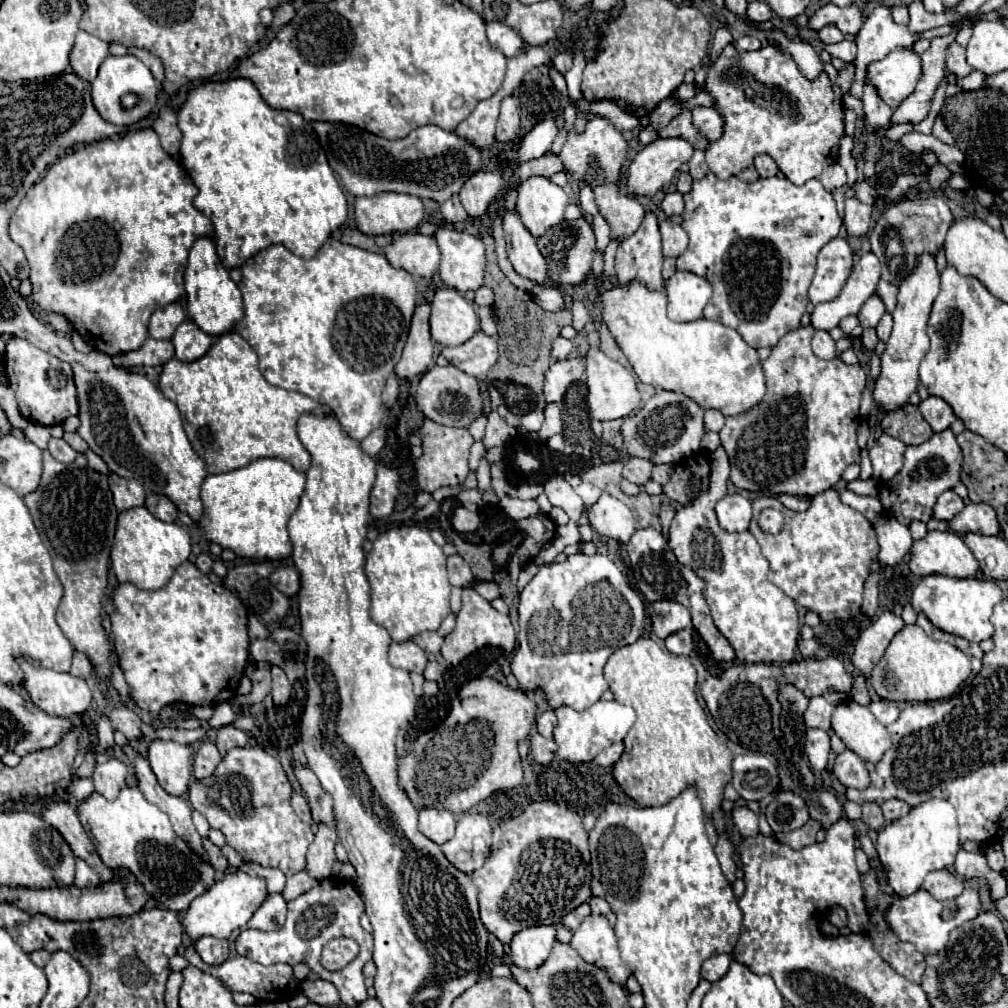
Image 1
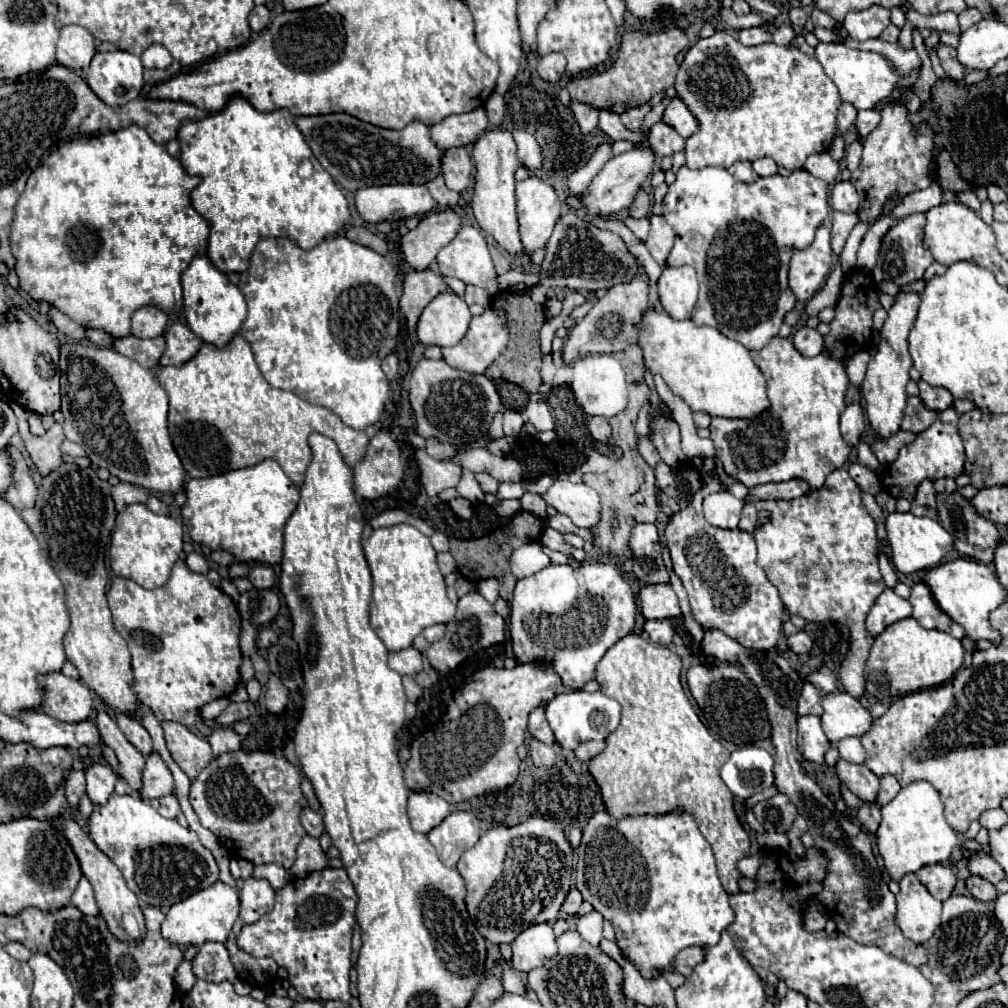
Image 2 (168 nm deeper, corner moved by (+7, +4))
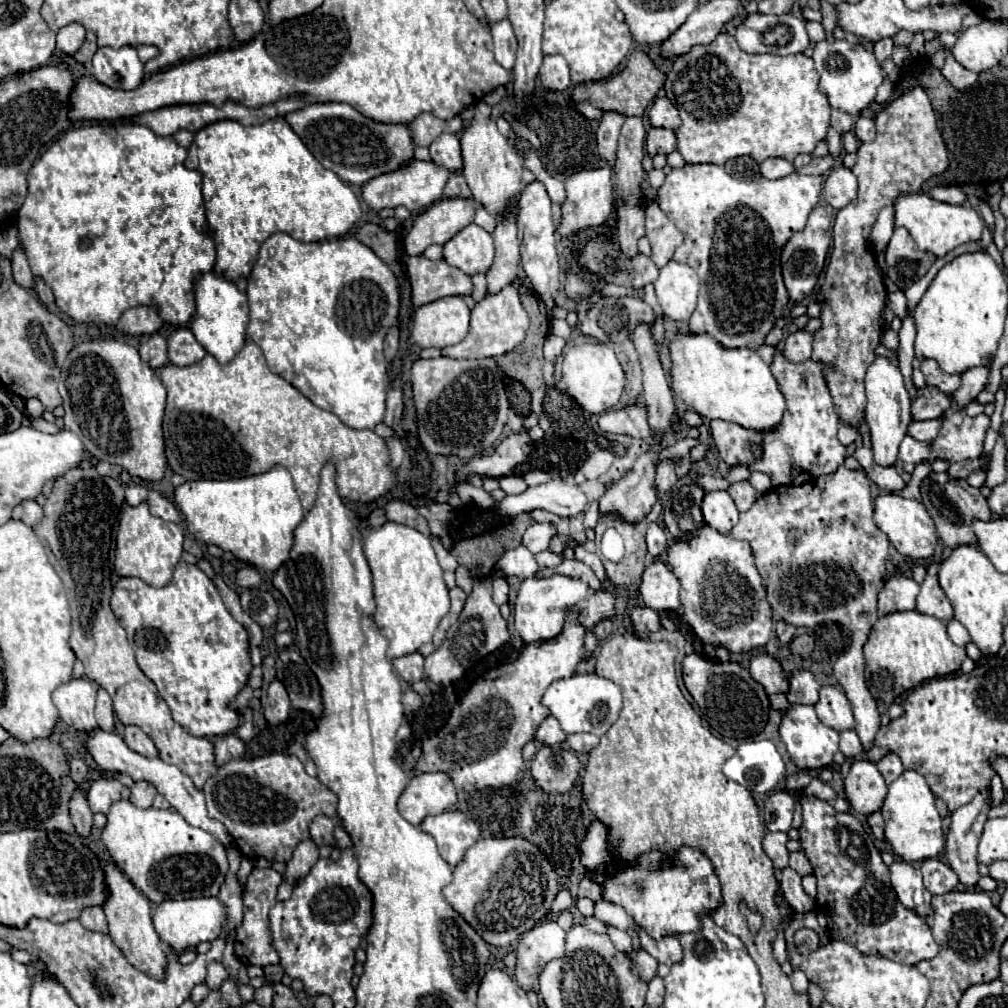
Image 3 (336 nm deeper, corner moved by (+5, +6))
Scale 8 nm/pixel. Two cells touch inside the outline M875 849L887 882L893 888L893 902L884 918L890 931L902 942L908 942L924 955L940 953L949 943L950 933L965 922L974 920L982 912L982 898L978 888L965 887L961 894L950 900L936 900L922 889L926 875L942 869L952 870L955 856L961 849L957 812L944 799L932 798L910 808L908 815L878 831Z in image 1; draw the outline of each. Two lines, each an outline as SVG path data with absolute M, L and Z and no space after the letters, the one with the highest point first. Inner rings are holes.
M938 798L911 807L908 815L884 825L877 837L878 859L897 897L910 896L921 890L926 875L932 871L952 870L955 856L961 849L957 812L950 802Z
M965 887L961 894L950 900L936 900L926 890L917 890L910 896L893 897L884 918L890 931L902 942L908 942L924 955L940 953L949 943L950 933L965 922L974 920L982 912L982 898L978 888Z

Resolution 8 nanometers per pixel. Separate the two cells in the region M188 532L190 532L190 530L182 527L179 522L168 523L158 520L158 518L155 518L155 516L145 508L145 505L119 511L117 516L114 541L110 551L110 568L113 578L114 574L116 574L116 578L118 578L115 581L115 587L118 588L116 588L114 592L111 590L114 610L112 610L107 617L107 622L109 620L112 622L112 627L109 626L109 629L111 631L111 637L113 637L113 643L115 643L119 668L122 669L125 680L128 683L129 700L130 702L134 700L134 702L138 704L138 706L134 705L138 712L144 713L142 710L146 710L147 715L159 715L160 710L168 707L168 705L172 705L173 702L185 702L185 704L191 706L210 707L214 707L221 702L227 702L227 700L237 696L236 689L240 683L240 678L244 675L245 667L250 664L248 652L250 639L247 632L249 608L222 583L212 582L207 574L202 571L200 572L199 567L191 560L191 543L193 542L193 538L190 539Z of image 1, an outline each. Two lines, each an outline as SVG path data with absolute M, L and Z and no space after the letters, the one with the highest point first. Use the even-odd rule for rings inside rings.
M145 505L119 511L110 551L111 574L113 578L116 574L116 584L132 583L141 590L162 588L172 578L176 568L192 558L193 538L190 539L188 532L190 530L182 527L179 522L168 523L158 520Z
M192 560L180 564L167 584L162 586L162 588L158 588L158 590L141 590L132 583L119 583L115 587L118 588L114 592L111 590L114 610L107 617L107 622L109 620L112 622L112 627L109 626L109 629L111 637L113 637L113 643L115 643L115 651L119 661L118 665L122 669L125 680L128 683L129 700L130 702L134 700L138 704L138 706L134 705L138 712L144 713L142 710L146 710L147 715L159 715L160 710L168 707L168 705L172 705L173 702L185 702L185 704L191 706L214 707L216 704L227 702L227 700L237 696L236 689L240 683L240 678L244 675L245 667L250 664L248 652L250 639L247 632L249 608L245 606L240 598L232 594L222 583L212 582L207 574L200 572L199 567Z

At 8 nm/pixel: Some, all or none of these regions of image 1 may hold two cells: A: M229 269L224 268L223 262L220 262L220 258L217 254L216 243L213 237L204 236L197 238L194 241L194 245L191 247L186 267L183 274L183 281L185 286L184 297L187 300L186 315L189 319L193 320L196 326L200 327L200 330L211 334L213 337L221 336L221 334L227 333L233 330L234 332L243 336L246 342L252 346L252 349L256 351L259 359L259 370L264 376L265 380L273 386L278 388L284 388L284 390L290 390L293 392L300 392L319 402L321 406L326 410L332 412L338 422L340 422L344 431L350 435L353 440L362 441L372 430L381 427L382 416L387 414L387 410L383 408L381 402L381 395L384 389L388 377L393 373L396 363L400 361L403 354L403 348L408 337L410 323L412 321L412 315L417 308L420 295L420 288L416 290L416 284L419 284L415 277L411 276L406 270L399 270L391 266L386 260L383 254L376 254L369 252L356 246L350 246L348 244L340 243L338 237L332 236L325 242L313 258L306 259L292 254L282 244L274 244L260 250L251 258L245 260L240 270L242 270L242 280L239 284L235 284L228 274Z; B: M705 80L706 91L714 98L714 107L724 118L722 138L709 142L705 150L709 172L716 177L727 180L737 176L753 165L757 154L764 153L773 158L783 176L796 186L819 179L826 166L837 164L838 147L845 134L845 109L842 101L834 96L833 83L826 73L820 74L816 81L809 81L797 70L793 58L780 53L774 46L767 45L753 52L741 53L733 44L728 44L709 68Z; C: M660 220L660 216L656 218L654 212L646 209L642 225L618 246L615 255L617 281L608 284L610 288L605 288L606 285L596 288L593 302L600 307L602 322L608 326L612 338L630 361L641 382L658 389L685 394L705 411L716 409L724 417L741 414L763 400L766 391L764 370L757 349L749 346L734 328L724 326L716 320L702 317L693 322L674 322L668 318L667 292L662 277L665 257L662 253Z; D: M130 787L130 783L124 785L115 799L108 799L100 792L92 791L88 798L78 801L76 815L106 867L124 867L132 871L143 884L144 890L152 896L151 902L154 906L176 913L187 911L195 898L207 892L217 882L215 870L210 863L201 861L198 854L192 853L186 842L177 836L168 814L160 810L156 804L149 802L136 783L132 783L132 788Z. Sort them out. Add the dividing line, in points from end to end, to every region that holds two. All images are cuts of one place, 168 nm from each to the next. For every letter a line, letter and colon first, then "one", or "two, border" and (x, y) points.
A: two, border (237, 284), (242, 301), (243, 316), (232, 329)
B: one
C: two, border (617, 281), (627, 282), (637, 279), (648, 287), (664, 289)
D: one

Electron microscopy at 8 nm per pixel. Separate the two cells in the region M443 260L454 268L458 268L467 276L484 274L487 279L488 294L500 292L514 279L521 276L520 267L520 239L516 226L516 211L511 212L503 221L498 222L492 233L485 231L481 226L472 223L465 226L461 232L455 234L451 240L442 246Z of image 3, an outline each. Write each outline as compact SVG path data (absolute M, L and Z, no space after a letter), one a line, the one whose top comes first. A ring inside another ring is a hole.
M516 211L498 222L492 232L495 246L495 259L491 270L486 274L488 294L500 292L514 279L521 276L520 239L516 226Z
M472 223L455 234L442 246L443 260L458 268L467 276L486 274L491 270L495 259L495 246L492 233Z

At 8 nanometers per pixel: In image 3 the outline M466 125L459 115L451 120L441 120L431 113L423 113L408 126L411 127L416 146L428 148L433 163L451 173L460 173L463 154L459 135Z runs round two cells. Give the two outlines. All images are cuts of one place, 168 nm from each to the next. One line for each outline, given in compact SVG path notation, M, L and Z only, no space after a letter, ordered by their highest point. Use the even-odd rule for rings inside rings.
M423 113L408 126L411 127L416 146L428 148L433 140L441 134L447 133L459 136L466 125L465 120L459 115L451 118L451 120L441 120L431 113Z
M441 134L428 147L433 163L443 166L451 173L460 173L463 169L463 154L460 137L453 134Z

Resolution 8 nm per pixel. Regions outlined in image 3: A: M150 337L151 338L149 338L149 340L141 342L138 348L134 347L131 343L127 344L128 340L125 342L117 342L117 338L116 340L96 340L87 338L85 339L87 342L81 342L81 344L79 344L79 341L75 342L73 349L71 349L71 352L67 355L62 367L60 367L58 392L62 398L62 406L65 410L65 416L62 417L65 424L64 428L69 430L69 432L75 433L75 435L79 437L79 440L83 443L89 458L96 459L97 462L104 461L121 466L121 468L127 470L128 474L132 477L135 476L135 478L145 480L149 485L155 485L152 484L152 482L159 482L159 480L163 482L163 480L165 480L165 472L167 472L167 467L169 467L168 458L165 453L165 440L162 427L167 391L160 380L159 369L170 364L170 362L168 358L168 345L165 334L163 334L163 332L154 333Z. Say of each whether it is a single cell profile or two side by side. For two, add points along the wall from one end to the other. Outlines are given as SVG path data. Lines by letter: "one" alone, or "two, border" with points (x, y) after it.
A: two, border (138, 348), (138, 355), (158, 372)

